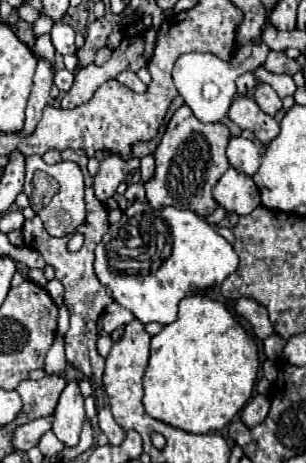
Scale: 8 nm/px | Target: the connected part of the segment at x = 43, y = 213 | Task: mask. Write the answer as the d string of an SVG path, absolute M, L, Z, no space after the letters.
M31 155L26 157L25 161L25 182L23 192L31 195L31 179L37 171L45 171L49 173L53 179L57 179L59 183L59 193L51 199L51 203L47 203L45 207L41 207L39 211L35 209L35 213L41 217L41 221L45 223L45 229L49 235L53 237L63 237L69 233L75 233L75 229L85 221L85 201L83 201L83 173L79 169L79 165L70 161L60 161L57 165L47 165L39 155Z

